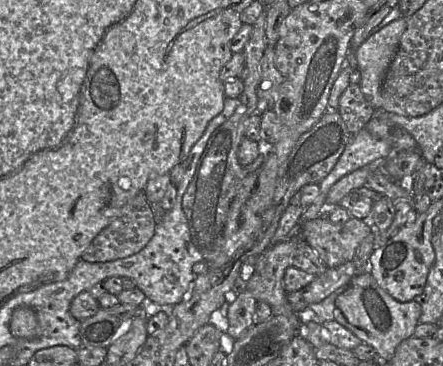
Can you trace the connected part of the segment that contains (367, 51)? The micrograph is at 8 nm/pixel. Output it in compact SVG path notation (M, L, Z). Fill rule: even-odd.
M401 16L370 34L354 52L361 73L361 91L375 110L382 110L382 83L406 29L407 19Z

